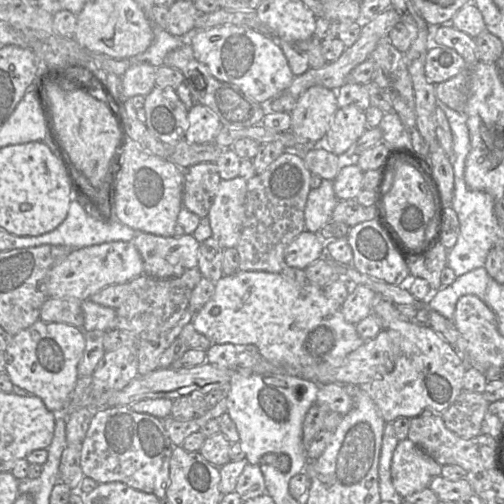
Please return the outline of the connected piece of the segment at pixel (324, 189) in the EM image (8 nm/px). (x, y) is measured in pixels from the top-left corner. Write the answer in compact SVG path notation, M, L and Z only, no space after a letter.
M323 179L317 189L311 189L304 210L305 230L317 233L332 220L339 200L334 193L333 181Z

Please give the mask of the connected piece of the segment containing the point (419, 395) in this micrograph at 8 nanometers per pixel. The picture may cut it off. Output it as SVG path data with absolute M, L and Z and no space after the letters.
M377 296L373 313L381 318L383 330L393 330L400 334L401 354L398 356L392 372L373 381L368 386L361 387L366 388L386 423L393 422L398 417L412 419L422 415L441 415L454 403L463 390L463 379L467 367L462 356L428 325L404 321L396 306L389 301Z

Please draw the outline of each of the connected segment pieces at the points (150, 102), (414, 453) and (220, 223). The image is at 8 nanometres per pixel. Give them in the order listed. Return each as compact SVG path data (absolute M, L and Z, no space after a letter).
M154 87L145 96L145 125L164 144L176 144L185 139L188 129L188 109L173 88Z
M405 439L398 442L391 462L391 479L397 493L405 498L429 487L431 481L441 476L441 465L432 457L416 446L411 440Z
M237 176L231 180L221 180L207 215L212 236L222 249L236 248L245 221L247 182Z

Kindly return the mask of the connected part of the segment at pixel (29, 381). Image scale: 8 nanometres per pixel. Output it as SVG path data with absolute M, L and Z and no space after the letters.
M38 319L12 336L5 350L5 360L6 373L13 385L41 398L53 413L61 412L67 406L79 378L77 366L85 349L84 333L82 329L66 323Z

